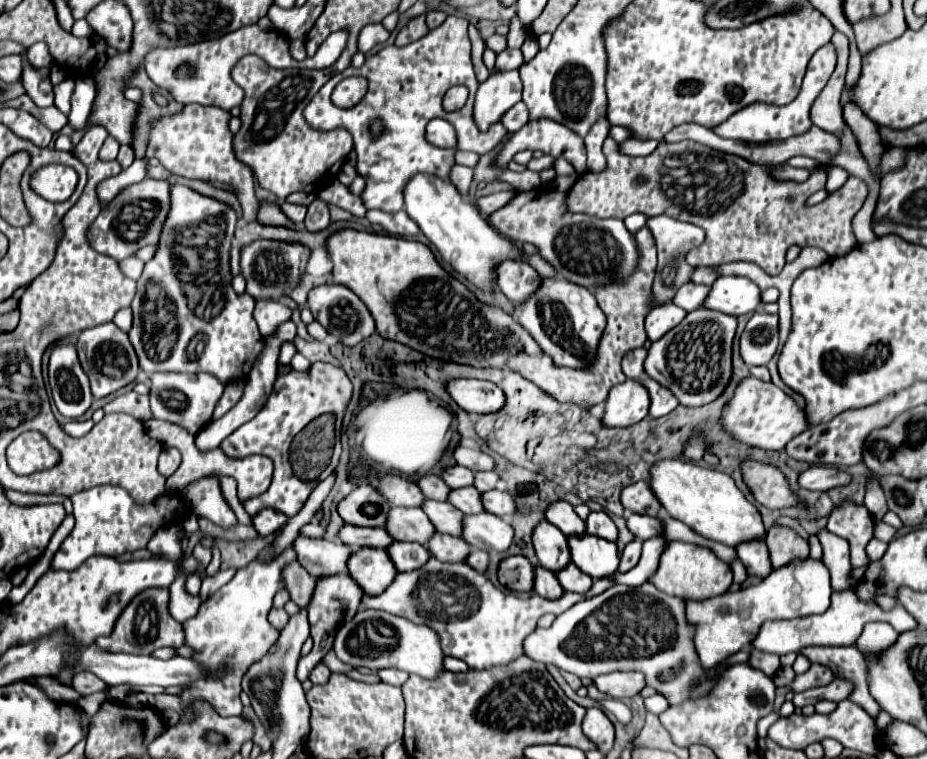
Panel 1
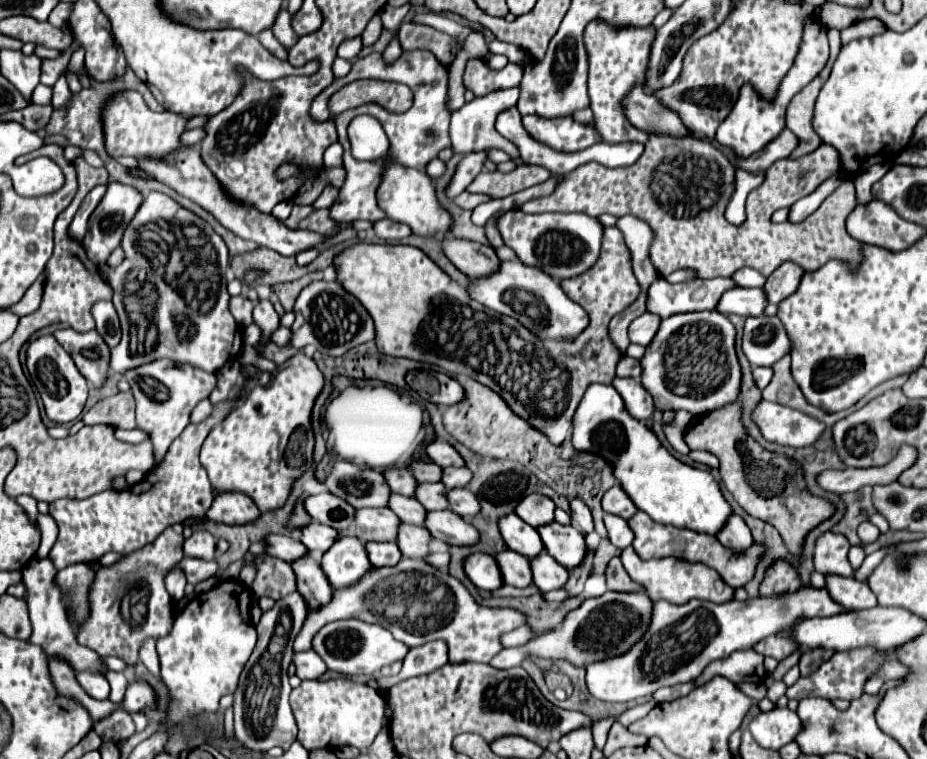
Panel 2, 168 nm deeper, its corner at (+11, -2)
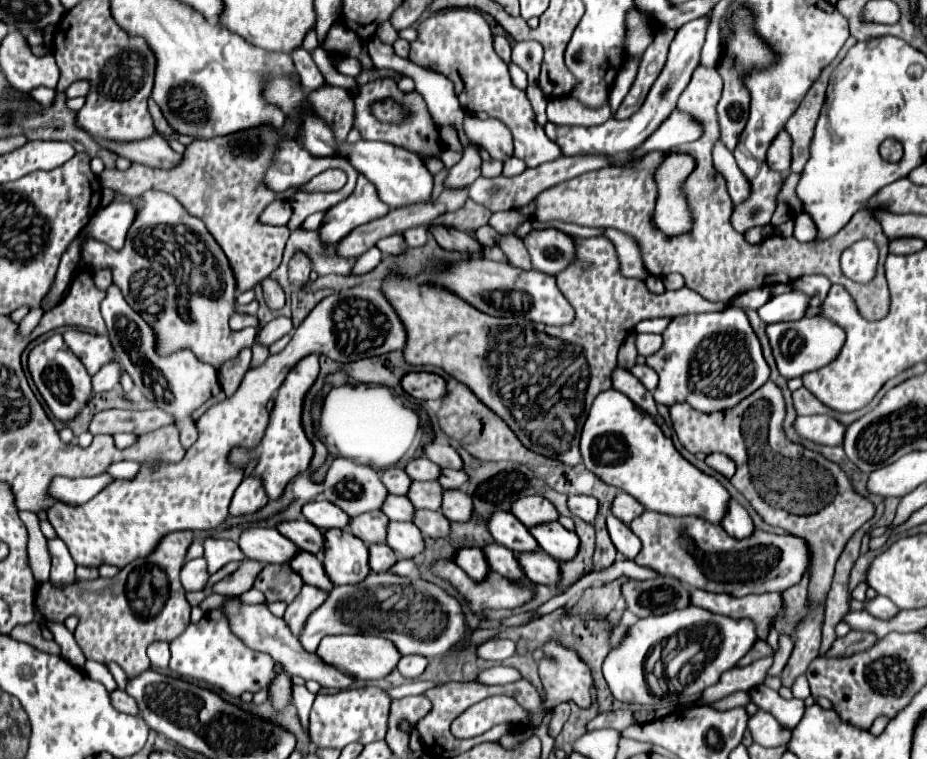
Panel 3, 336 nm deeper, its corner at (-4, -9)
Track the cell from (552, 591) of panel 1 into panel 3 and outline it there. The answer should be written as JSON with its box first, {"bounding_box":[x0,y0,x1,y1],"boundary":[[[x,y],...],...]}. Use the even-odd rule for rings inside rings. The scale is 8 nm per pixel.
{"bounding_box":[483,544,525,580],"boundary":[[[491,544],[491,548],[483,548],[483,552],[487,554],[487,562],[491,564],[493,572],[507,580],[525,580],[525,572],[511,550],[501,544]]]}

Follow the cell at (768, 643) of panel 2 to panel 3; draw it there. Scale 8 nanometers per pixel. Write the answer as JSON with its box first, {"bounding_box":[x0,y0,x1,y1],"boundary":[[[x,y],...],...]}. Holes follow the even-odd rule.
{"bounding_box":[739,640,775,666],"boundary":[[[759,640],[755,644],[755,648],[751,648],[751,652],[743,660],[739,660],[739,666],[747,666],[747,664],[759,660],[759,658],[765,658],[765,656],[775,656],[775,650],[769,646],[767,640]]]}

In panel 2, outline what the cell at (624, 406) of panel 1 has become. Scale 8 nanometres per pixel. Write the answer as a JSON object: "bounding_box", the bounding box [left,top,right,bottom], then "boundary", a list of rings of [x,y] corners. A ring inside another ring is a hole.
{"bounding_box":[572,383,732,535],"boundary":[[[594,383],[586,389],[572,417],[572,445],[580,453],[604,457],[612,465],[612,475],[634,505],[658,523],[716,535],[732,513],[714,477],[708,471],[690,467],[672,457],[654,431],[624,409],[624,401],[612,385]]]}

